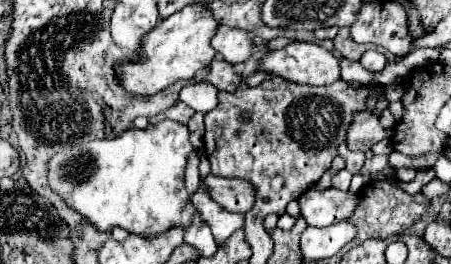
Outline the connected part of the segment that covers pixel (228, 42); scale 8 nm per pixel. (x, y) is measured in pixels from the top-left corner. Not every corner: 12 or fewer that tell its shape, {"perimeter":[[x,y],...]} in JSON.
{"perimeter":[[221,25],[211,47],[235,65],[251,57],[255,45],[247,31]]}

